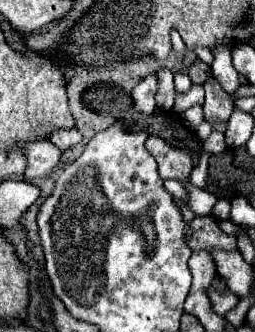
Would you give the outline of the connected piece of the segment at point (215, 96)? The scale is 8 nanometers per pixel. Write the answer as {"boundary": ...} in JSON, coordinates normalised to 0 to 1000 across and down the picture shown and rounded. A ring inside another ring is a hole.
{"boundary":[[[820,235],[804,247],[796,331],[804,331],[804,355],[827,367],[898,361],[914,337],[914,295],[859,259],[859,247],[843,247],[843,235]]]}

